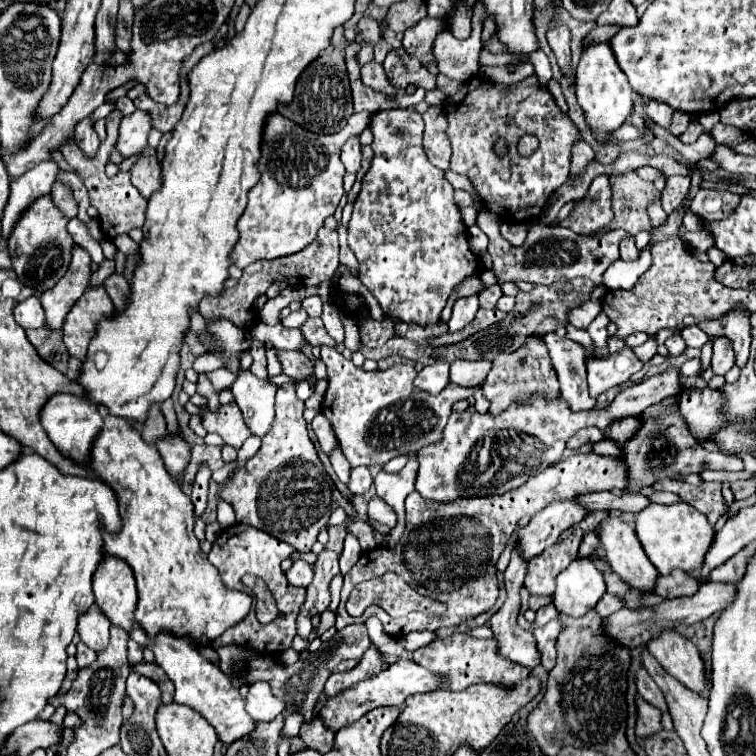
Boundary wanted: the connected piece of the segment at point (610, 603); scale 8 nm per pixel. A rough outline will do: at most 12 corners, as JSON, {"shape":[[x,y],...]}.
{"shape":[[604,594],[596,606],[600,618],[624,608],[616,596]]}

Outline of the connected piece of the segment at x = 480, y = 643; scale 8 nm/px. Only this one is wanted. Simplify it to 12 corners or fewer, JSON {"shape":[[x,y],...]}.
{"shape":[[452,634],[412,654],[448,676],[444,690],[518,682],[530,670],[494,638]]}

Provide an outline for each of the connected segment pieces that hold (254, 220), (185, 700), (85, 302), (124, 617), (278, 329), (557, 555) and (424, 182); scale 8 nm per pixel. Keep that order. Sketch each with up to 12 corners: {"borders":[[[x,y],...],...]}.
{"borders":[[[268,118],[238,268],[300,252],[344,194],[332,136]],[[170,634],[130,638],[154,652],[174,702],[200,712],[224,746],[256,722],[238,686],[192,644]],[[88,288],[64,320],[70,356],[84,360],[90,334],[114,304]],[[104,558],[94,574],[96,604],[130,632],[138,594],[132,570]],[[260,322],[250,336],[278,350],[302,350],[300,330]],[[554,544],[532,558],[524,588],[554,594],[578,544]],[[412,108],[376,112],[348,222],[386,316],[436,324],[478,270]]]}

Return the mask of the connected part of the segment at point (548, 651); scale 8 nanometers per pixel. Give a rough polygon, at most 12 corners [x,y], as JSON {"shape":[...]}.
{"shape":[[558,618],[532,628],[540,646],[542,666],[556,664],[556,640],[564,630]]}

